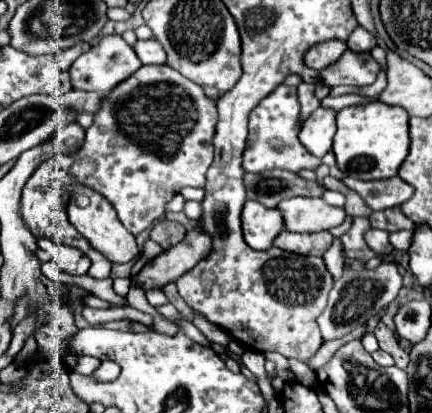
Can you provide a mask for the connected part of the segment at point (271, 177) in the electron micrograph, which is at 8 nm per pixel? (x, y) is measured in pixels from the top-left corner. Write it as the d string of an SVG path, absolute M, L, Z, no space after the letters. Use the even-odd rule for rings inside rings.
M273 169L259 175L245 173L245 189L247 189L247 199L255 199L265 207L277 207L283 199L297 195L321 197L327 191L325 185L301 179L297 173L285 169Z

